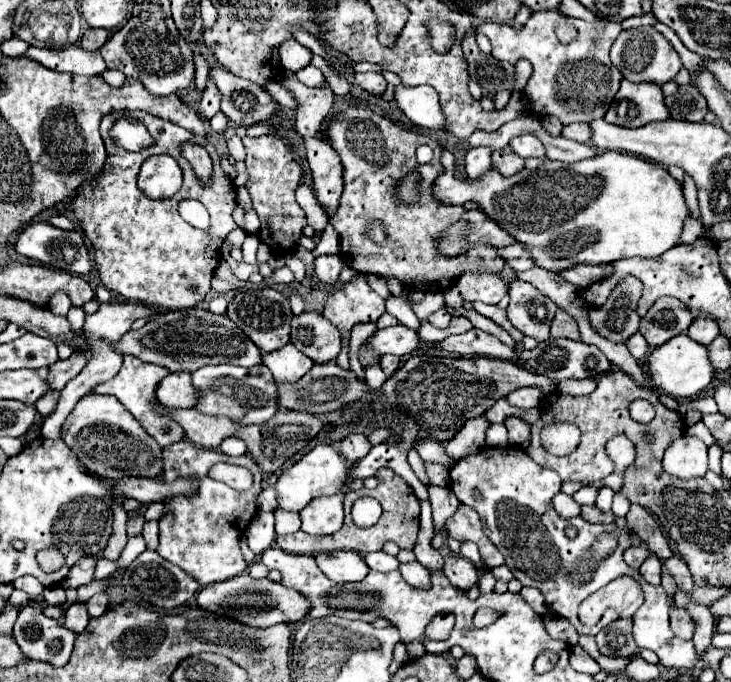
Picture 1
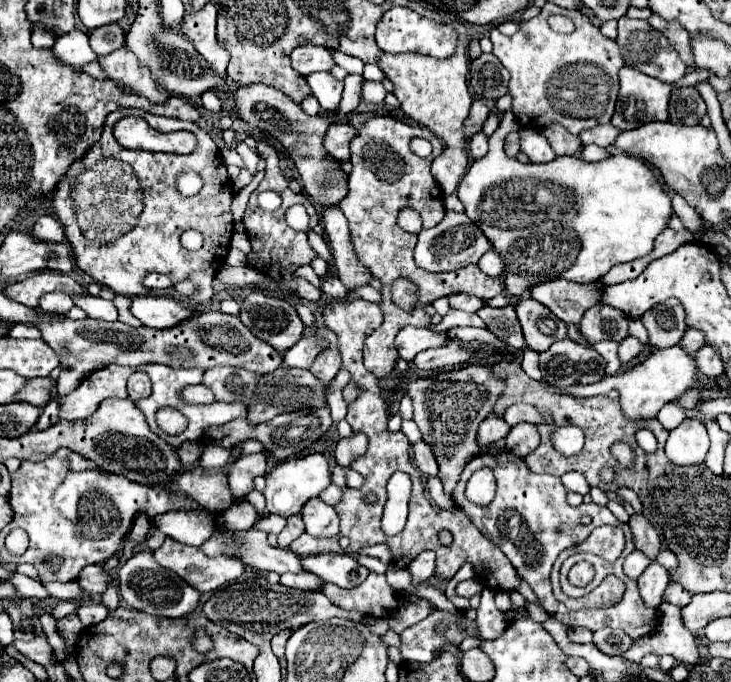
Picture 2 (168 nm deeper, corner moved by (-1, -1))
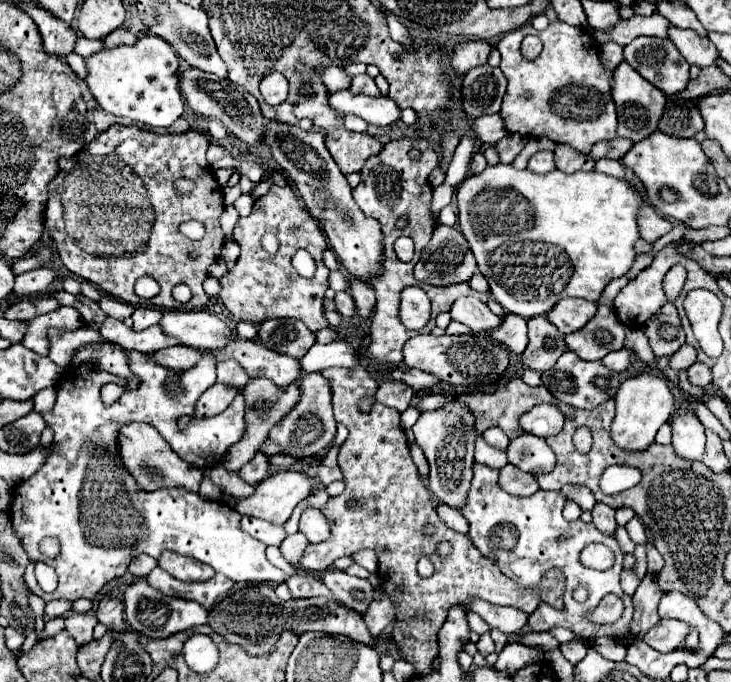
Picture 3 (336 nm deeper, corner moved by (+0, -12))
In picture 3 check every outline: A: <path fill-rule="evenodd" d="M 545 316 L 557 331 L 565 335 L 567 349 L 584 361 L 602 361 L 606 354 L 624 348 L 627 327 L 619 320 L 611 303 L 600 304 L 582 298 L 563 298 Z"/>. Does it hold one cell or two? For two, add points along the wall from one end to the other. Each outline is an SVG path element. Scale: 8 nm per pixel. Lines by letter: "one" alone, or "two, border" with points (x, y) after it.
A: two, border (598, 303), (597, 310), (587, 322), (575, 331), (565, 335)

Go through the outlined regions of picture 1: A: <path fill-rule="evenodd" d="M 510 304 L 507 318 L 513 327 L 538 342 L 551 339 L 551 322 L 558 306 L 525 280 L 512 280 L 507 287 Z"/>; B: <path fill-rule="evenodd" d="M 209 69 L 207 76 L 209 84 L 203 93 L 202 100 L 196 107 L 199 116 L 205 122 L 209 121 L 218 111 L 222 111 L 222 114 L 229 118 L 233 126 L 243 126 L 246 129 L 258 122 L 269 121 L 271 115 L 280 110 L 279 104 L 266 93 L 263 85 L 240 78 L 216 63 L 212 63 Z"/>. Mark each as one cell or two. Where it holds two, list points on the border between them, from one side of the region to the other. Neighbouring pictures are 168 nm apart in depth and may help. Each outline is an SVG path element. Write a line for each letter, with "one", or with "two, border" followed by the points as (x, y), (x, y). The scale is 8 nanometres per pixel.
A: one
B: two, border (209, 82), (220, 94), (220, 110)

